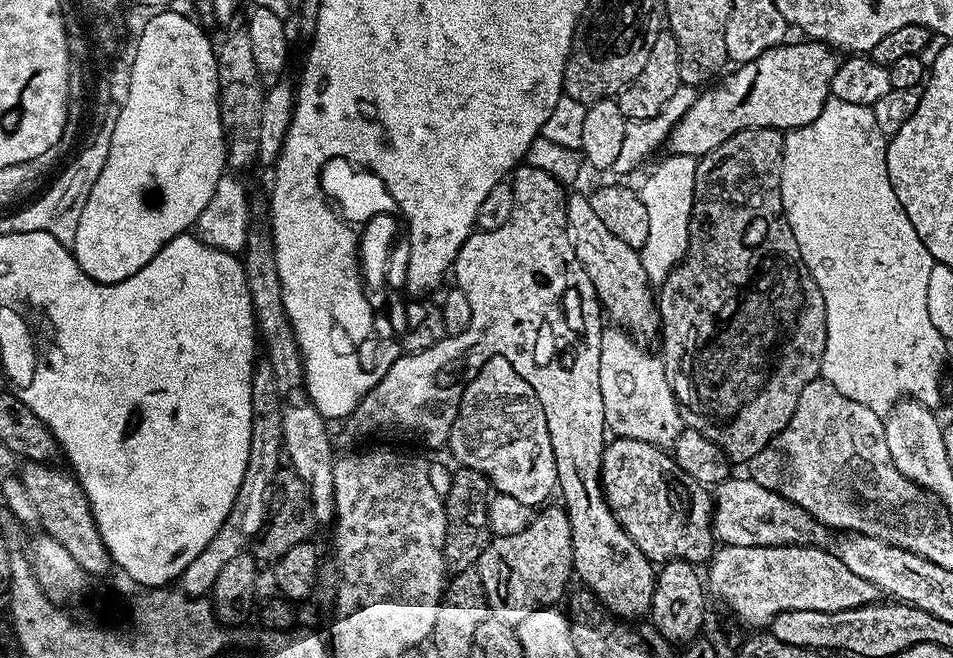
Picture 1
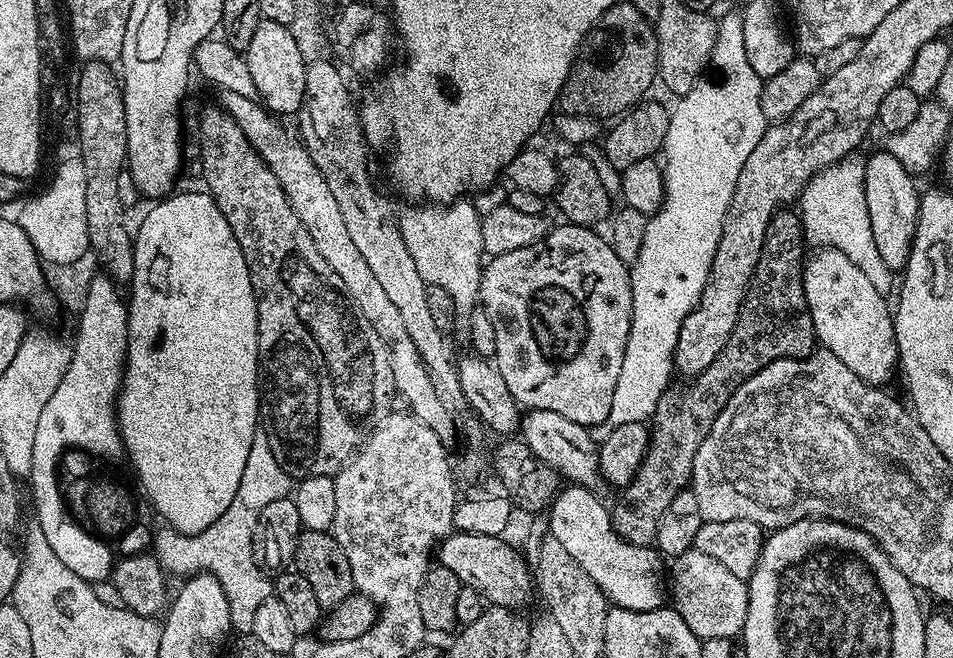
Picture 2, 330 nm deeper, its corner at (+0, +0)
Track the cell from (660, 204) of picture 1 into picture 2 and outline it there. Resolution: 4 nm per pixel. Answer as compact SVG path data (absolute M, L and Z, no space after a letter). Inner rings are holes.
M739 15L728 16L719 21L716 41L712 51L709 78L701 78L688 92L679 97L674 111L668 118L668 129L662 149L664 170L664 206L656 211L646 226L646 238L638 258L630 265L632 274L632 321L626 350L622 358L622 374L618 374L618 386L614 386L614 402L610 402L607 421L597 424L594 435L597 441L605 440L612 428L626 426L626 422L648 422L655 417L656 407L662 394L673 383L674 357L678 346L678 334L682 322L696 308L702 290L722 238L722 226L726 210L734 198L734 186L738 186L738 174L746 166L754 146L762 142L770 121L764 116L760 96L764 84L758 74L750 68L743 50L742 20Z

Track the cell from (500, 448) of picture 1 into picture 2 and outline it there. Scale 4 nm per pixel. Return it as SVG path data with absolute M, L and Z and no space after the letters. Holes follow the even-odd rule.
M456 198L452 203L445 206L443 204L433 204L431 202L421 203L416 208L408 208L404 213L399 213L398 223L400 233L406 242L406 250L410 250L410 258L414 258L414 266L418 266L418 274L428 286L439 286L441 290L446 290L450 298L454 298L454 310L457 321L467 321L478 306L480 298L480 274L486 263L486 253L482 246L482 219L481 213L476 213L476 208L471 204L471 199Z

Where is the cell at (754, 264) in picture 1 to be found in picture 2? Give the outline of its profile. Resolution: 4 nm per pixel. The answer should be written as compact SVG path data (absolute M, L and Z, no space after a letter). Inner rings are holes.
M781 210L772 215L770 226L766 228L766 238L762 254L758 258L756 272L752 276L748 292L740 307L740 317L722 354L718 354L718 358L714 358L714 362L710 362L710 366L706 366L706 370L702 370L702 374L691 381L692 388L669 387L658 402L654 423L650 428L648 452L644 455L642 466L636 471L632 483L623 489L621 496L624 497L616 505L613 503L610 508L612 524L616 527L617 534L626 542L647 548L655 541L658 518L662 518L662 514L666 514L666 506L670 506L670 502L674 502L674 498L691 485L694 454L698 454L698 446L702 446L706 434L710 434L718 414L724 409L726 402L730 402L734 390L738 390L742 382L758 374L758 370L770 366L770 362L803 360L804 357L811 356L817 347L816 327L810 318L804 293L806 263L804 225L801 224L800 217L795 211L788 211L792 210Z

